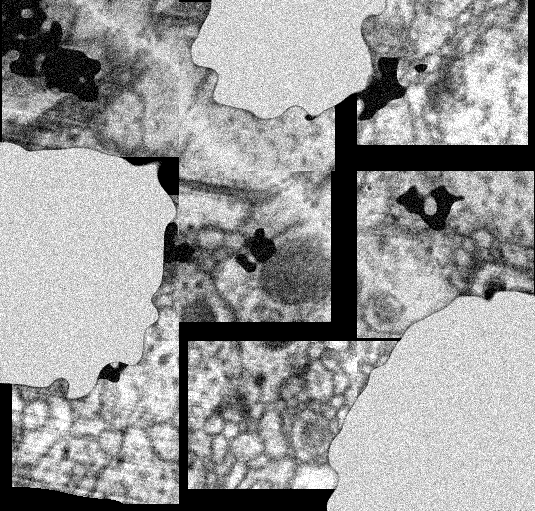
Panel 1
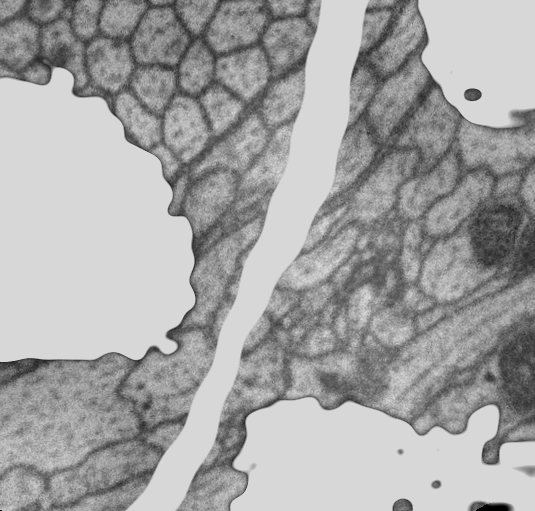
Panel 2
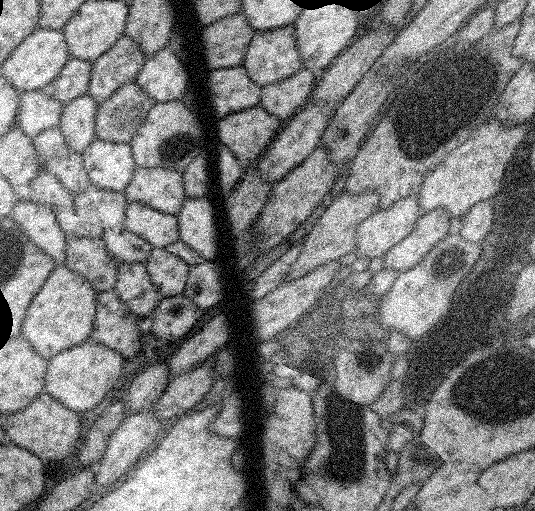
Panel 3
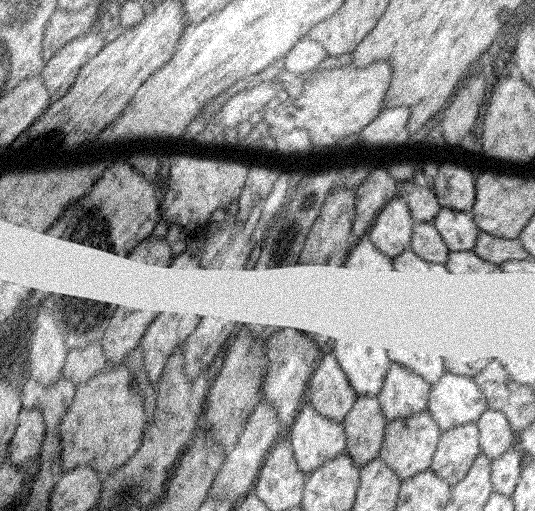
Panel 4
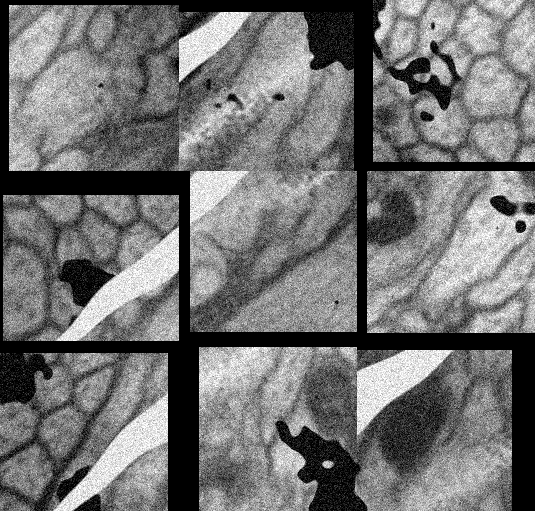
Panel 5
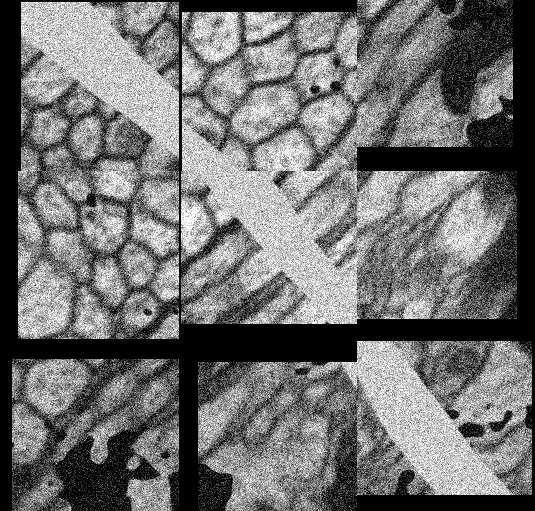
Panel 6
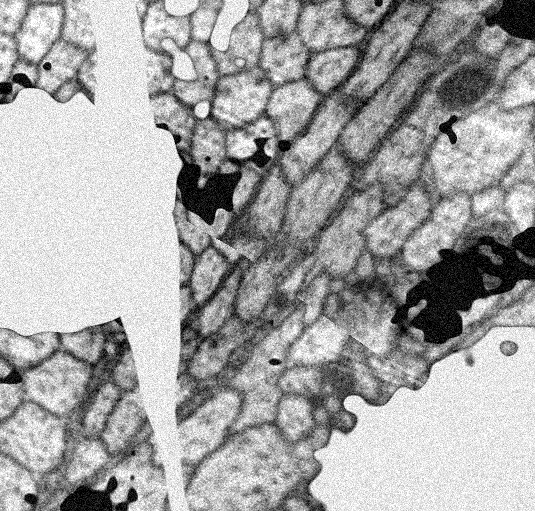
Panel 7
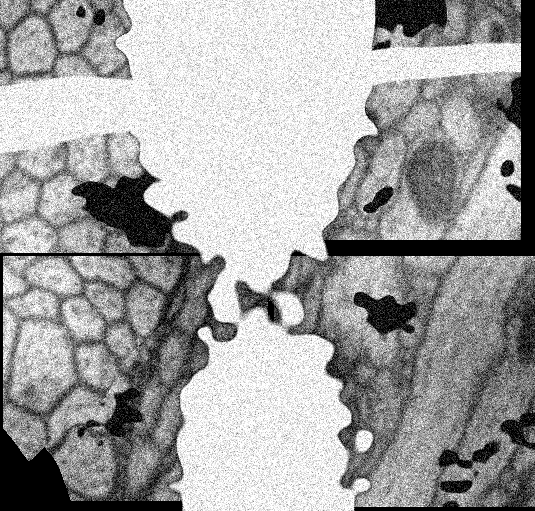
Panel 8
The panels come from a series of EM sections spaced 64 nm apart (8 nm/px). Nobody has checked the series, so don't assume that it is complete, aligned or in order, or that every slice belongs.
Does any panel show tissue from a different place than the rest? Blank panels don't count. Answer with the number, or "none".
1

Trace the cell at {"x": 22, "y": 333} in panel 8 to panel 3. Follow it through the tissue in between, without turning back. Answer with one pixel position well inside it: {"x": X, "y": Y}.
{"x": 60, "y": 319}

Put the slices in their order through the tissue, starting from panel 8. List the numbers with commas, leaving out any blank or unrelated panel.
8, 4, 7, 2, 5, 6, 3

